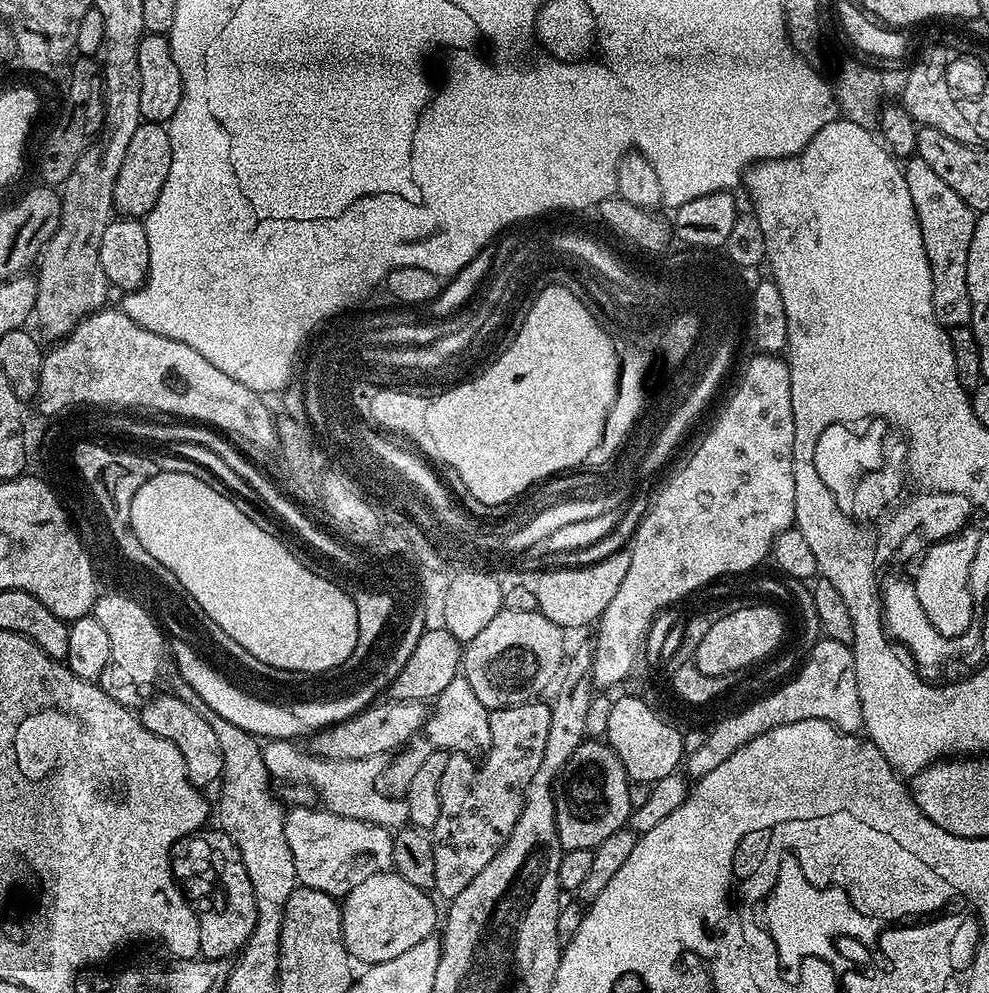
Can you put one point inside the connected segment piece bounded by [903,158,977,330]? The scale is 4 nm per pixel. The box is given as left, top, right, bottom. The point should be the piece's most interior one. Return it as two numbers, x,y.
947,224

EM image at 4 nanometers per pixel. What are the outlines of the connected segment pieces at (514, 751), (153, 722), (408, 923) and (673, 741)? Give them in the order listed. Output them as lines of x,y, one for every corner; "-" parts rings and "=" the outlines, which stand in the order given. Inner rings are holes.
536,703
511,704
509,708
489,711
490,742
479,757
480,765
471,764
462,752
448,757
440,783
438,822
430,830
434,852
430,875
445,898
462,894
486,870
514,830
514,822
518,822
524,792
530,786
530,778
534,778
534,770
538,770
538,762
542,762
546,738
550,738
551,707
-
440,832
448,832
448,840
456,840
456,844
440,844
-
456,872
460,872
460,880
456,880
=
156,694
139,709
138,715
146,730
150,730
158,738
166,738
166,742
173,744
178,754
182,754
188,780
193,786
204,790
207,789
207,784
215,785
219,781
224,769
222,748
218,746
214,730
210,730
210,722
206,722
206,718
202,718
202,714
194,710
194,706
182,702
182,698
178,698
175,694
168,696
=
396,870
375,873
358,882
343,897
340,909
342,934
353,961
361,960
364,966
390,962
390,958
406,954
410,946
418,946
418,942
437,931
435,902
404,876
407,875
=
623,695
612,700
612,709
604,732
606,743
619,758
629,781
651,786
681,767
686,756
683,748
684,732
676,729
670,721
663,720
643,700
643,695

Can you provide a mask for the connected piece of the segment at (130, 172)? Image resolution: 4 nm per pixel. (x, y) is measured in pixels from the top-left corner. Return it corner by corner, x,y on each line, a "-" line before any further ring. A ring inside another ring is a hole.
141,122
138,130
134,130
134,138
126,146
126,156
122,158
122,168
118,170
118,178
114,182
114,198
112,203
115,211
124,218
143,218
158,202
158,194
162,194
162,186
166,182
166,174
170,174
170,138
168,129
160,122

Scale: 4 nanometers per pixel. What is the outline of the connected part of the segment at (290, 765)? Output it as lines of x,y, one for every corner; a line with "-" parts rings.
272,740
263,745
264,761
273,781
293,776
296,780
309,780
316,787
320,800
327,811
348,819
376,824
389,830
399,830
408,824
408,801
388,795
381,787
385,761
378,756
361,760
326,760
323,756
299,752
287,740

